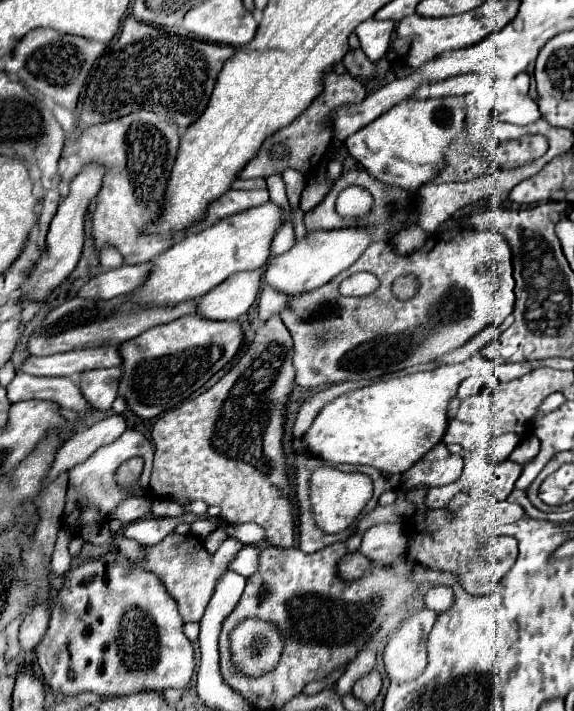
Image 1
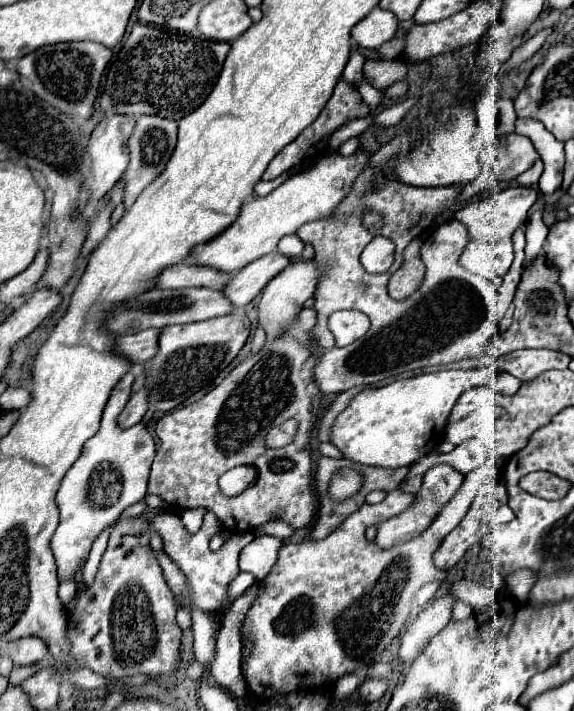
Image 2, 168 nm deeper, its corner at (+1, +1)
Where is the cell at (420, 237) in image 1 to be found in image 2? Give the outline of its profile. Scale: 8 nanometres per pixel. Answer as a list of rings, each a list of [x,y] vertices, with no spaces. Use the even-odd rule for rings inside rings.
[[[414,239],[406,251],[404,251],[404,262],[402,266],[391,276],[388,283],[388,293],[394,299],[410,297],[418,287],[422,285],[425,265],[420,259],[420,248],[422,241]]]

